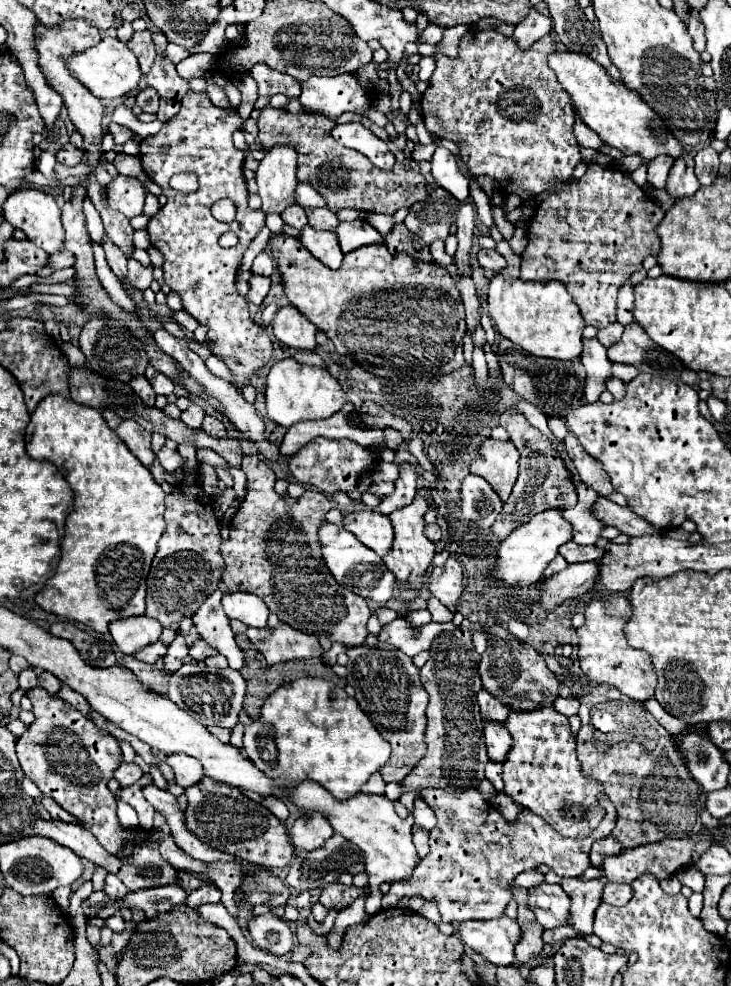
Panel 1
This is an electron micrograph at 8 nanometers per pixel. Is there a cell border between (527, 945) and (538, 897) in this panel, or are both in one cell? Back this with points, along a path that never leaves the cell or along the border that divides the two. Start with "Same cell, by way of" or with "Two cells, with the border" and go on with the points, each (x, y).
Two cells, with the border (528, 890), (529, 898), (527, 903), (531, 906), (532, 912), (535, 913), (535, 917), (539, 920), (539, 923), (544, 927), (544, 930)

